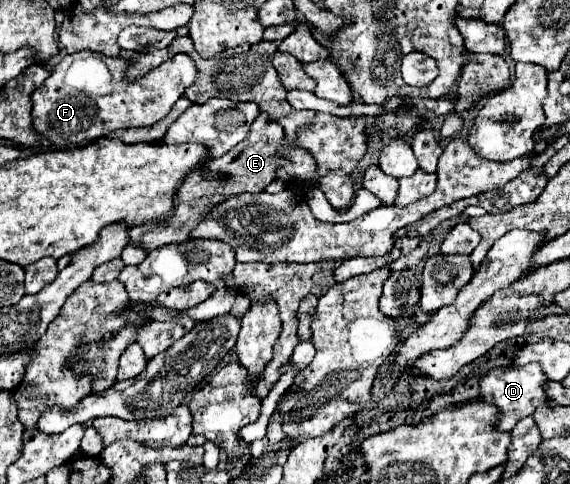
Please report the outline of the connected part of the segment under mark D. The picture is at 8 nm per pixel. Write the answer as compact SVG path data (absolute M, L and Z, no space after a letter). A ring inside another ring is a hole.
M525 365L525 367L497 367L491 369L483 379L481 379L481 393L477 399L485 401L485 403L493 403L501 409L501 417L497 421L497 429L499 431L511 431L513 425L517 421L521 421L523 417L529 417L537 407L541 407L547 401L547 393L543 389L543 385L549 379L545 377L545 371L541 369L541 365Z

